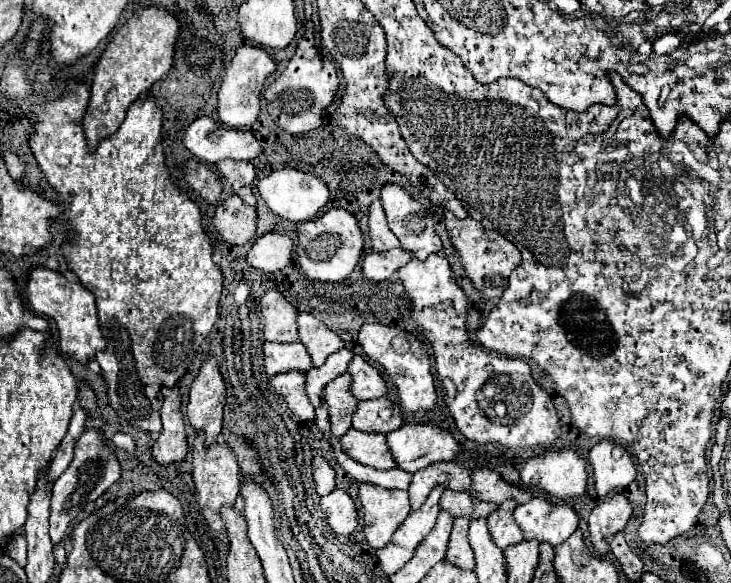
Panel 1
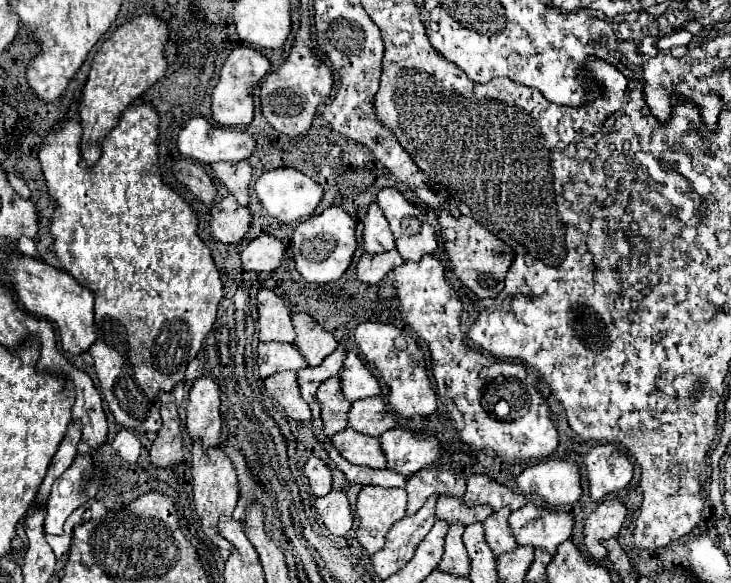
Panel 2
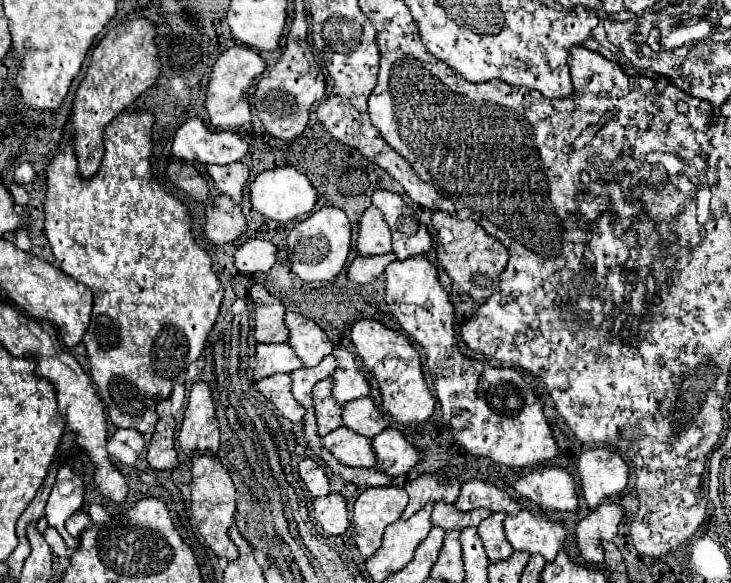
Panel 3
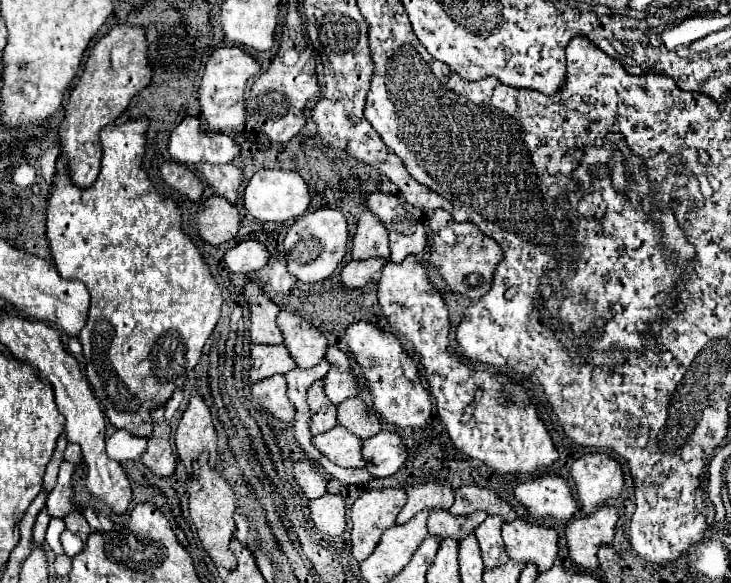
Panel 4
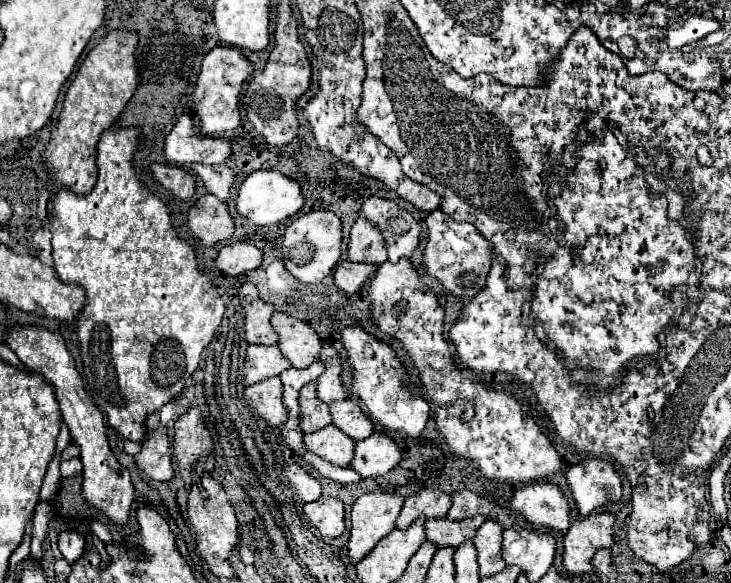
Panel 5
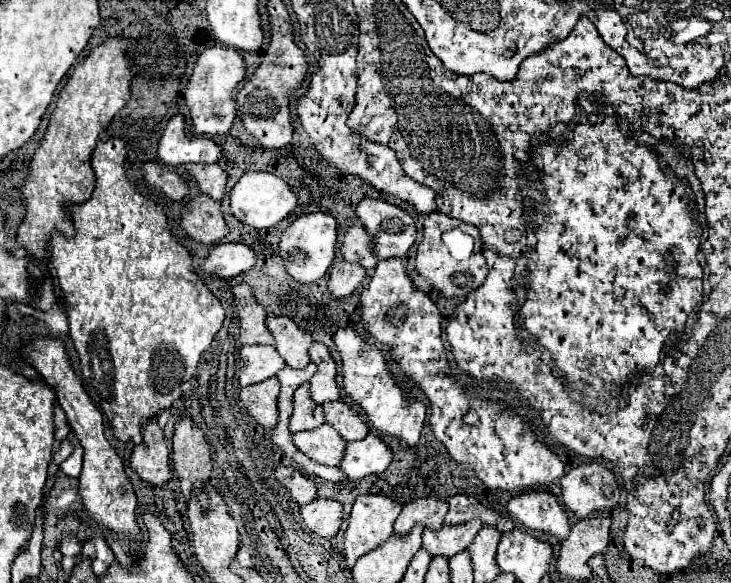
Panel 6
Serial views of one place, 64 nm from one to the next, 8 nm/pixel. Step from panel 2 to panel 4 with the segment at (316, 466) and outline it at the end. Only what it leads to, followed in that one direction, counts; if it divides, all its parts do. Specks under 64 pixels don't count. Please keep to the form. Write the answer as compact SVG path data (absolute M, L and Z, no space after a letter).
M310 458L300 460L298 466L294 466L294 480L298 482L298 486L302 486L302 492L308 500L314 500L326 494L326 480L314 468Z

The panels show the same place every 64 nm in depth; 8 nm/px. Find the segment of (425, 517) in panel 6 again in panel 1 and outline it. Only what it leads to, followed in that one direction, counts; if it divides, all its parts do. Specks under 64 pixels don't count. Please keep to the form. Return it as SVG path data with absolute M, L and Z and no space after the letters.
M436 462L412 474L412 482L408 488L412 510L418 510L428 498L430 490L436 486L444 486L448 490L468 490L470 470L466 470L456 462Z

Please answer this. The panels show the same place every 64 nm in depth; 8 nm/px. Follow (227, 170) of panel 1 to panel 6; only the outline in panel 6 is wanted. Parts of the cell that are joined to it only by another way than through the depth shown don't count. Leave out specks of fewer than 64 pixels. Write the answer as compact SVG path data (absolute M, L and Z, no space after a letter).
M190 164L184 166L186 174L192 176L200 188L202 194L220 200L226 186L226 172L218 164Z

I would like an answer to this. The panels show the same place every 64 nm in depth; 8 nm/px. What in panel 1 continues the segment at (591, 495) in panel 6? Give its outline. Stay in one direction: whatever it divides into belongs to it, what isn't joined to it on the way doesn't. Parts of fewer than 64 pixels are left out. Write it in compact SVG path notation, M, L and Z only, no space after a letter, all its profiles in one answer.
M604 440L596 444L588 454L588 462L592 466L598 496L606 496L612 490L622 490L636 478L636 468L630 454L614 442Z

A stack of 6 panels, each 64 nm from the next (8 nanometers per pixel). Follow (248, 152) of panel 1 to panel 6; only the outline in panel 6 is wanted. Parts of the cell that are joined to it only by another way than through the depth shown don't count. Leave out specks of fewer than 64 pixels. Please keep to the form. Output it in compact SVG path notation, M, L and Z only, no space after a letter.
M176 114L168 120L164 134L158 142L156 156L166 166L182 166L188 162L216 162L222 150L208 138L192 136L186 132L186 122L182 114Z

